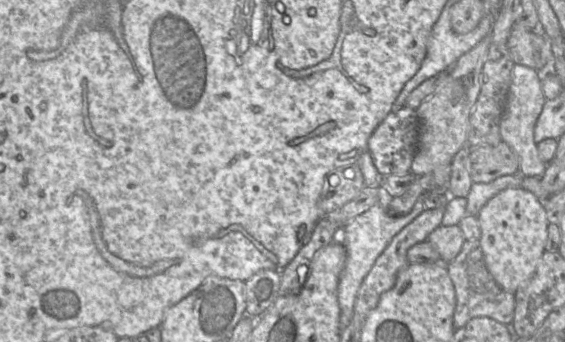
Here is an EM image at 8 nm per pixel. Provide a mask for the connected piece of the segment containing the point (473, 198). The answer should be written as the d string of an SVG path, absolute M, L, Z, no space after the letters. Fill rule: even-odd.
M521 173L505 175L489 183L473 183L467 199L466 215L476 216L495 195L507 188L521 188L525 176Z

